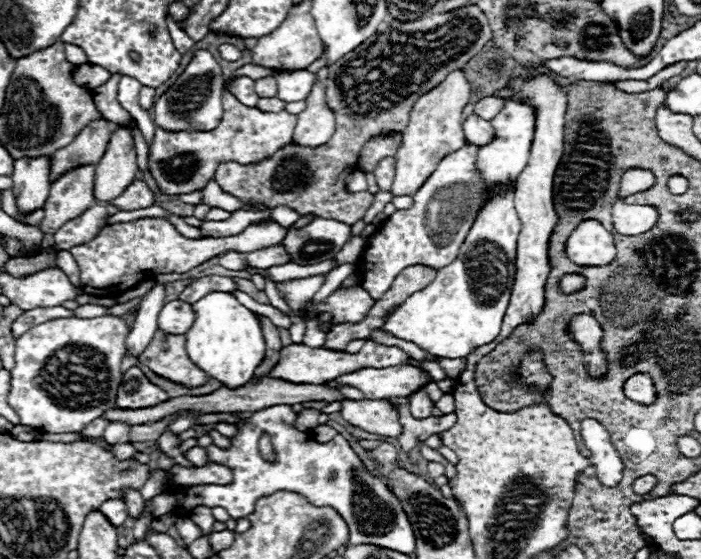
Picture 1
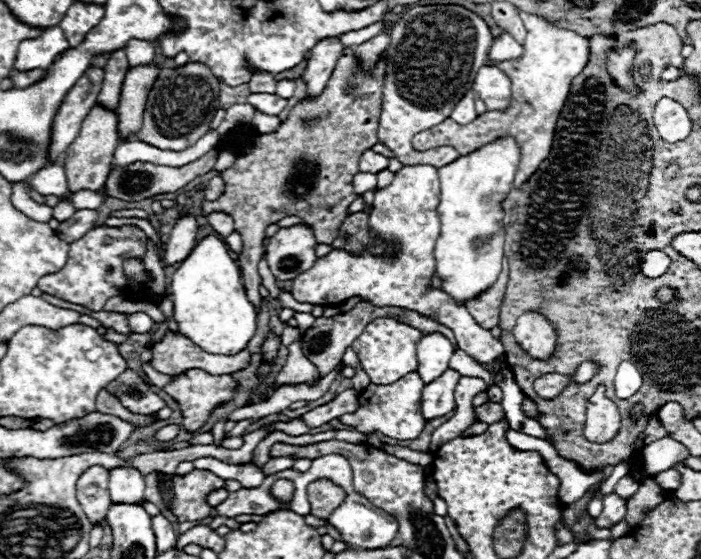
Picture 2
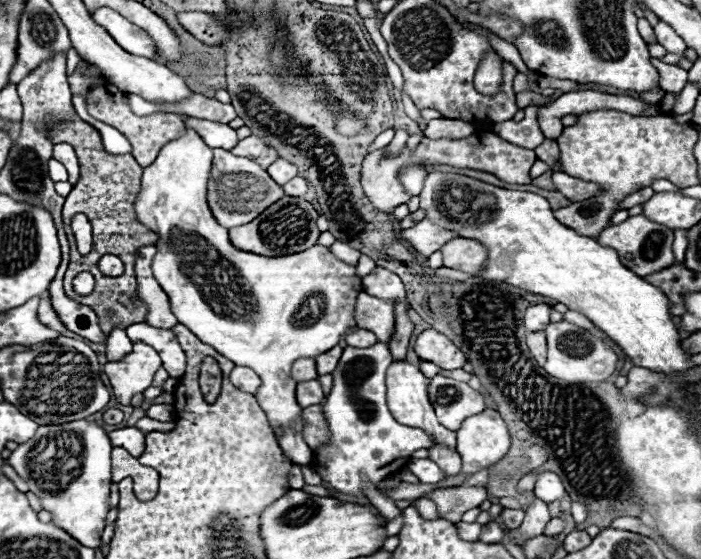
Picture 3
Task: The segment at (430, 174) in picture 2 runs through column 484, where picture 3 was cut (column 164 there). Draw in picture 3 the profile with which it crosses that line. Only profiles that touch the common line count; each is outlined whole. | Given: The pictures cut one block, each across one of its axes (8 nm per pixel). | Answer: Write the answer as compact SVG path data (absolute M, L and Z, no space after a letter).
M132 324L126 328L126 334L132 342L146 342L158 350L166 372L170 378L180 378L186 368L186 354L182 352L180 344L176 342L172 330L152 328L146 324Z

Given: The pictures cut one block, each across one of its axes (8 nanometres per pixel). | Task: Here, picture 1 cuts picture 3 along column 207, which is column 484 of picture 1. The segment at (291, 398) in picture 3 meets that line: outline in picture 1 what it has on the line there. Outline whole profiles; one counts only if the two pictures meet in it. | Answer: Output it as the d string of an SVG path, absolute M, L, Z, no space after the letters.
M504 98L504 108L490 120L490 124L494 126L494 142L478 148L478 172L482 174L486 186L490 186L490 194L482 210L478 212L478 218L474 220L474 226L470 228L466 242L462 242L456 260L438 270L432 284L428 284L424 290L412 294L400 306L396 306L396 310L380 328L386 334L394 334L396 338L414 342L416 346L438 358L466 358L474 348L492 342L500 332L502 318L512 294L516 274L516 240L520 232L520 220L514 210L514 190L516 180L526 168L530 156L530 146L534 138L534 108L518 104L512 98Z

